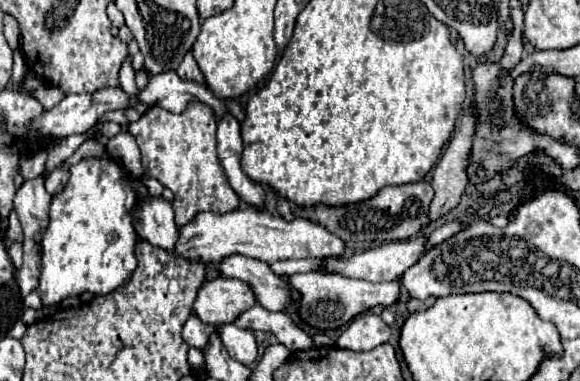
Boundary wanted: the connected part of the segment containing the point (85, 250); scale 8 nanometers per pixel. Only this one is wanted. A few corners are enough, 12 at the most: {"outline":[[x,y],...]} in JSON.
{"outline":[[81,159],[41,239],[43,305],[105,295],[137,267],[147,189]]}

